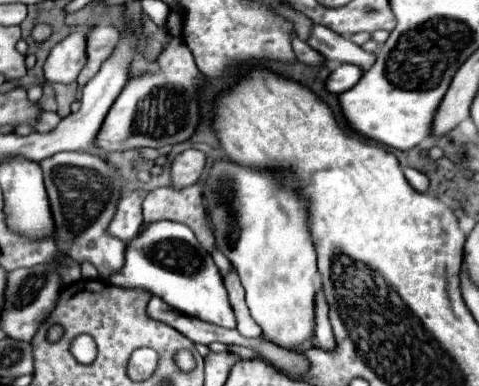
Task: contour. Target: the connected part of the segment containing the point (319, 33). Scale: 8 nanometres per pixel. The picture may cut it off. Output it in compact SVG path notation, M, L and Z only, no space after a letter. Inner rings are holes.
M315 25L313 33L307 41L311 47L315 47L317 51L323 51L323 55L331 61L331 63L355 63L357 67L363 67L363 73L367 73L377 55L363 51L359 45L355 45L353 41L345 39L343 35L323 27L323 25Z

